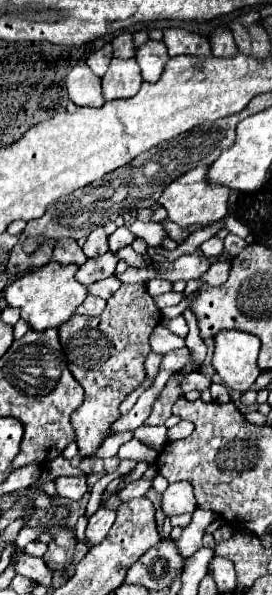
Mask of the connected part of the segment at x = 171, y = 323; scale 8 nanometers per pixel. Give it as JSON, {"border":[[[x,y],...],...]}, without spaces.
{"border":[[[178,315],[178,317],[174,317],[174,319],[164,321],[164,325],[166,325],[172,333],[176,333],[176,335],[180,335],[180,337],[185,338],[188,334],[188,327],[186,327],[186,321],[184,321],[184,317],[182,317],[182,315]]]}

